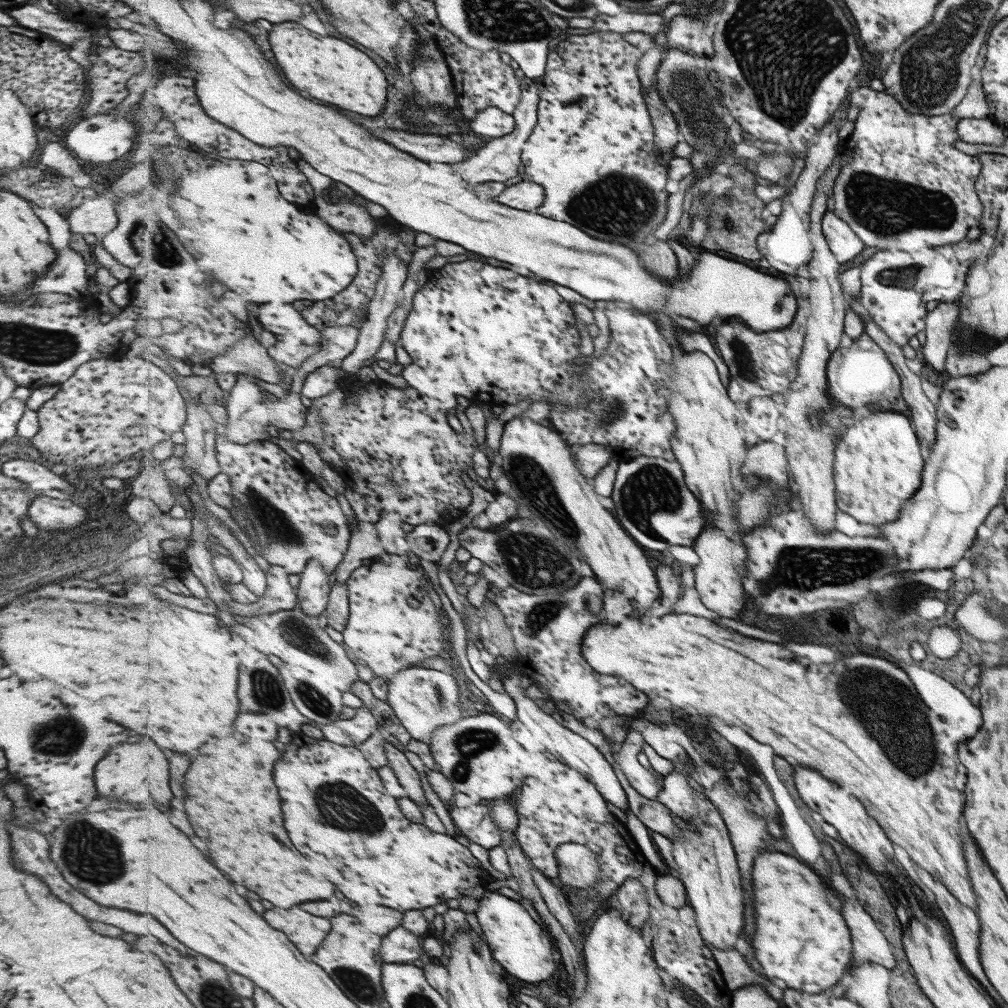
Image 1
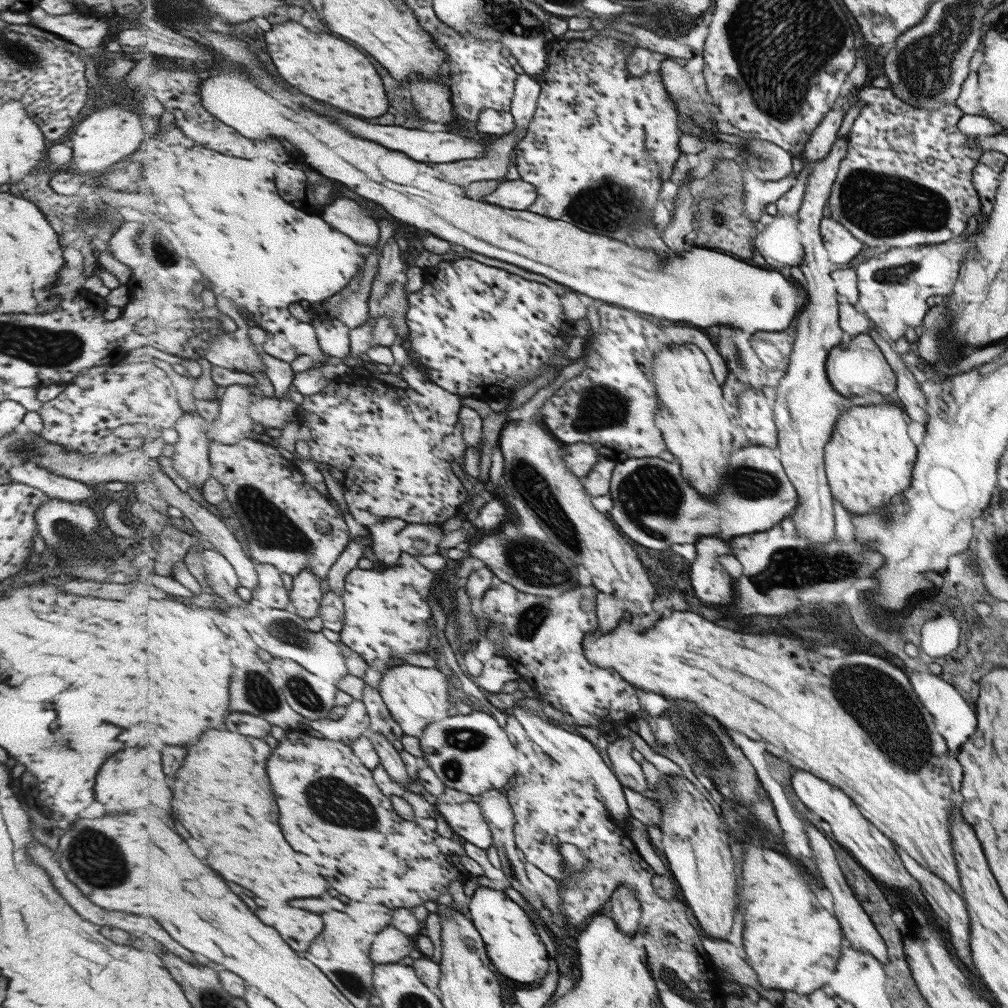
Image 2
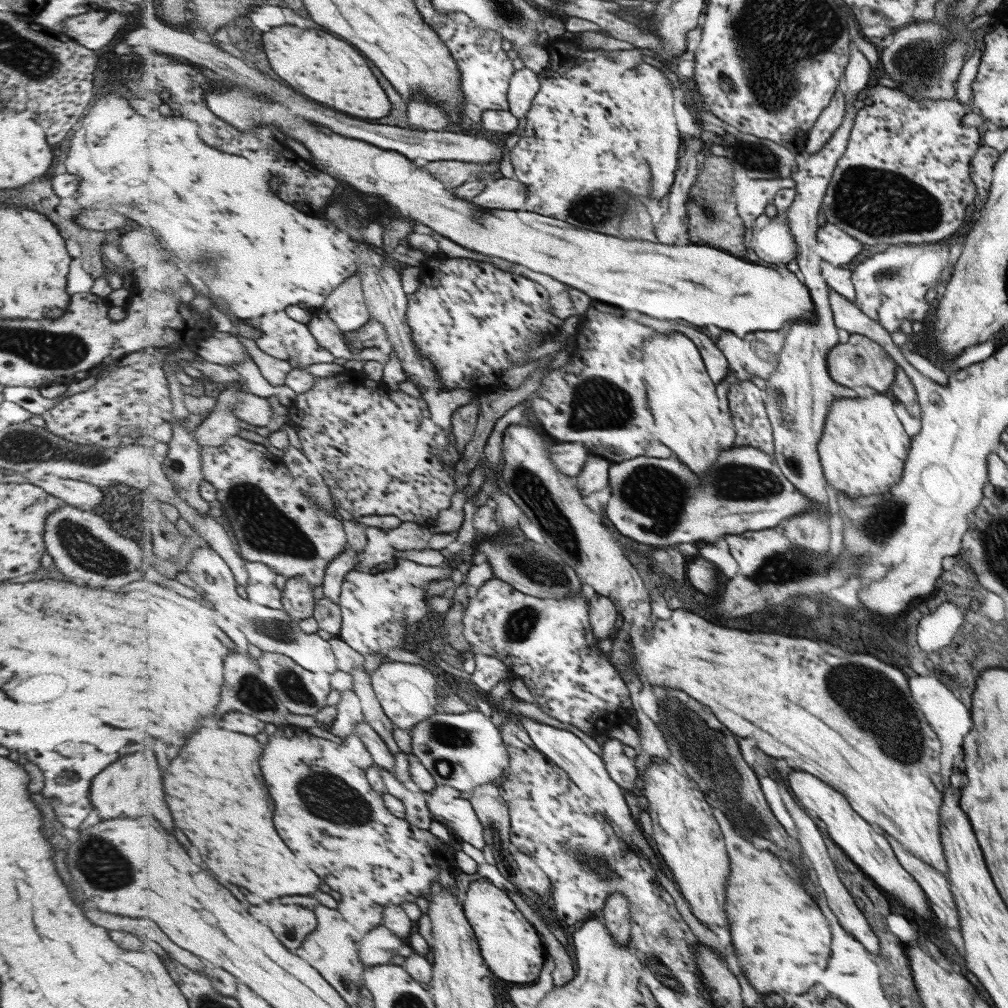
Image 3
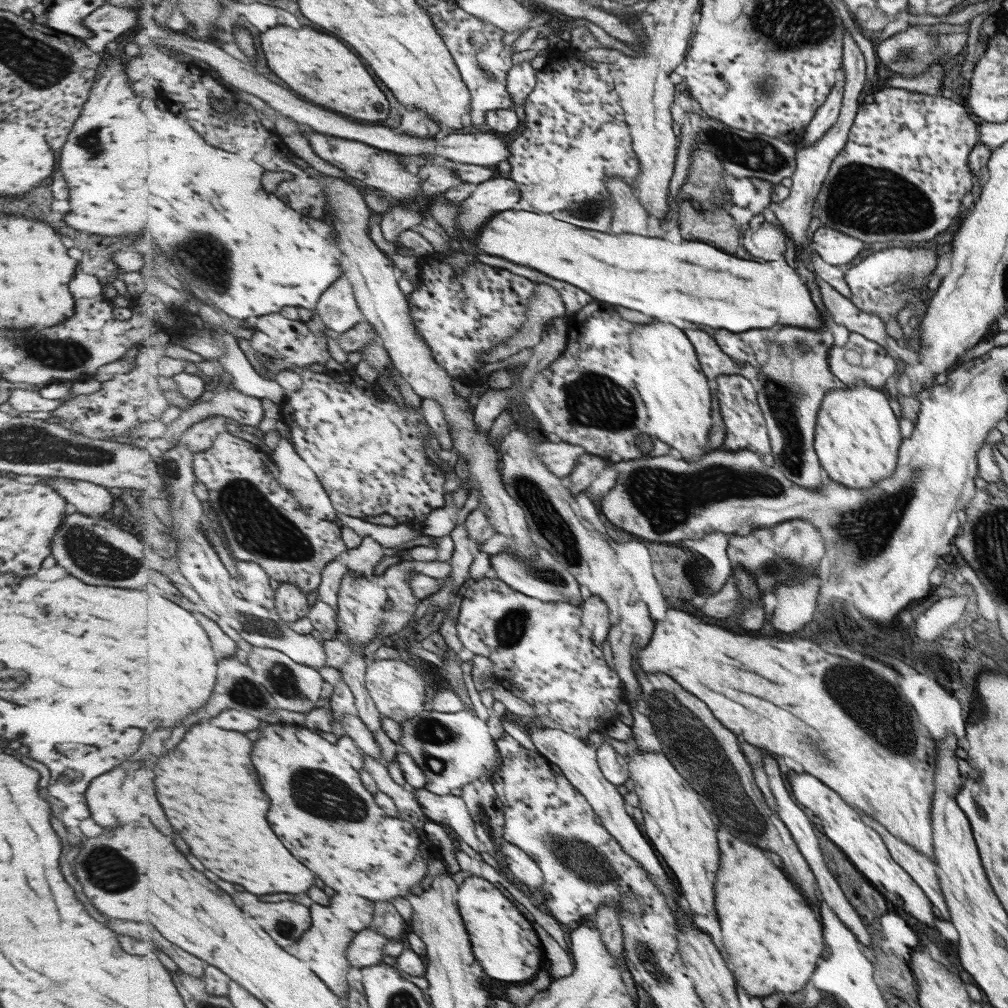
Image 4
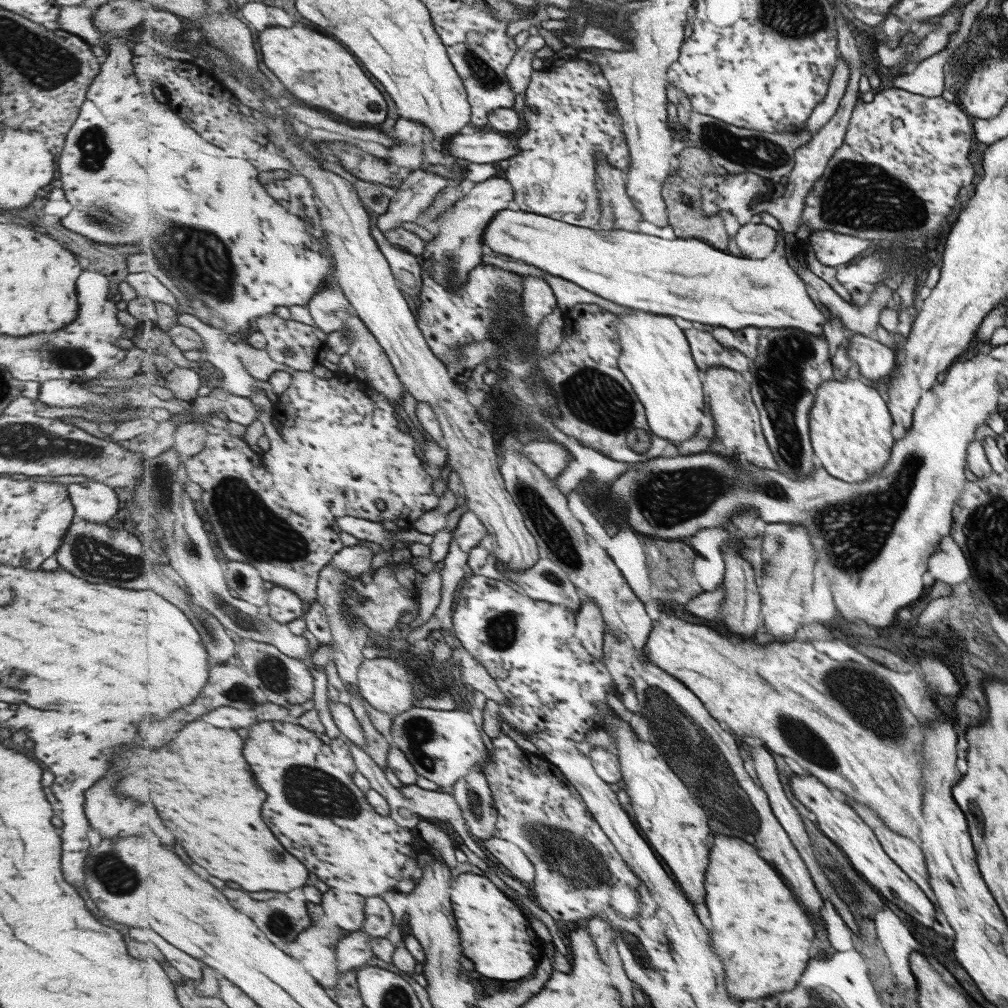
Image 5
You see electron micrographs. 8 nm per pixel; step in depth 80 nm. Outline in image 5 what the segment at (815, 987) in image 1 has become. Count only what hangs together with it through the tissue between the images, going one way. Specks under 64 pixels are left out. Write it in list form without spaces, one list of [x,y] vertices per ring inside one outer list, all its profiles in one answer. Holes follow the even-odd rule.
[[[717,833],[711,849],[710,868],[706,876],[706,906],[713,918],[713,944],[715,952],[723,960],[727,972],[727,990],[739,1000],[761,1001],[775,992],[797,988],[803,972],[807,970],[811,940],[815,938],[813,928],[807,920],[807,910],[801,906],[797,896],[789,890],[779,872],[759,856],[759,851],[749,841]]]

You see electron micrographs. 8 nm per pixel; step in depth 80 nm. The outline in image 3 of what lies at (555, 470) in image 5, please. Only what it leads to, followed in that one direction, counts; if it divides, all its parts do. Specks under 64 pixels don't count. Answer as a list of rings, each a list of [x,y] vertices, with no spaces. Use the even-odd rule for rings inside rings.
[[[553,442],[550,448],[551,458],[557,468],[564,475],[575,478],[583,472],[585,462],[589,458],[590,450],[583,443],[561,443]]]

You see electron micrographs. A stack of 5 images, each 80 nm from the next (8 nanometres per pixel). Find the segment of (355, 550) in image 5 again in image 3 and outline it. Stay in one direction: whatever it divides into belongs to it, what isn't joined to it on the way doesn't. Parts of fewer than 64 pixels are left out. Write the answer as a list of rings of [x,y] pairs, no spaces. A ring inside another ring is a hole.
[[[381,528],[367,529],[369,532],[369,546],[363,552],[358,552],[356,563],[359,570],[369,572],[375,569],[377,564],[388,563],[396,560],[396,548],[388,541],[388,532]]]

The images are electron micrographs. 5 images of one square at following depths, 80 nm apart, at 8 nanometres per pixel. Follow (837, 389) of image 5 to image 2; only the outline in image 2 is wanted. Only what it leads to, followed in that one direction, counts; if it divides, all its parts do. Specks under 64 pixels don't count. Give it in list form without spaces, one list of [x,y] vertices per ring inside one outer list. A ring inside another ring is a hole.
[[[889,402],[850,406],[837,416],[835,423],[835,440],[831,440],[831,448],[827,448],[827,476],[831,476],[831,488],[835,488],[835,501],[840,506],[852,514],[870,514],[876,508],[887,506],[893,496],[910,486],[918,452],[907,436],[899,407],[891,406]]]

